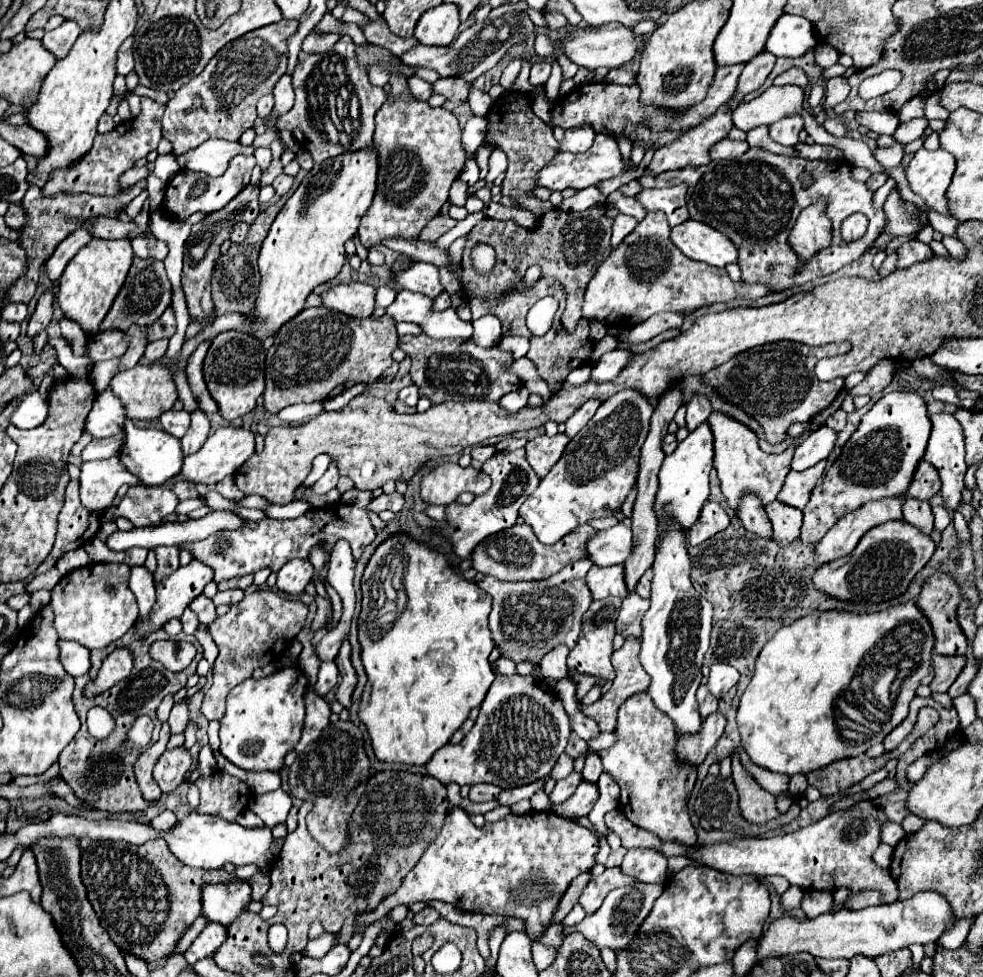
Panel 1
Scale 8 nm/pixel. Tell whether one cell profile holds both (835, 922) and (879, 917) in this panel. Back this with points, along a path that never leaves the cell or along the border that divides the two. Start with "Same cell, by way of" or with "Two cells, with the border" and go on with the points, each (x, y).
Same cell, by way of (857, 919)

